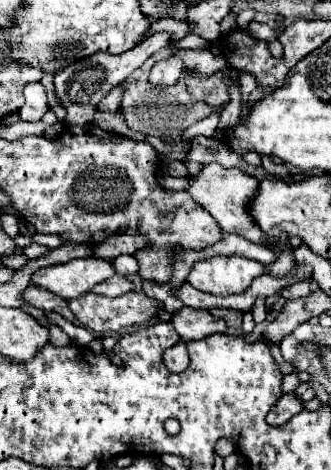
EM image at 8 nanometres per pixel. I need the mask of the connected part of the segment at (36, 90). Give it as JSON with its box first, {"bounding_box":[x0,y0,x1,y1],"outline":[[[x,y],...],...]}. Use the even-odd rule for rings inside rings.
{"bounding_box":[18,83,48,121],"outline":[[[40,83],[26,85],[24,87],[24,99],[26,99],[26,103],[18,111],[20,119],[24,119],[24,121],[38,121],[38,119],[42,119],[42,115],[46,113],[46,105],[48,105],[44,85],[40,85]]]}

